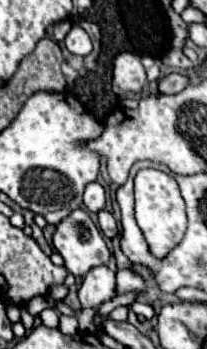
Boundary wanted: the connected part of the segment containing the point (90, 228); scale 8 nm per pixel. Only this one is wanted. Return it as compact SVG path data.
M84 208L72 210L72 214L58 222L52 240L54 248L64 258L64 266L74 276L84 276L92 266L110 260L110 250L104 242L102 230Z

